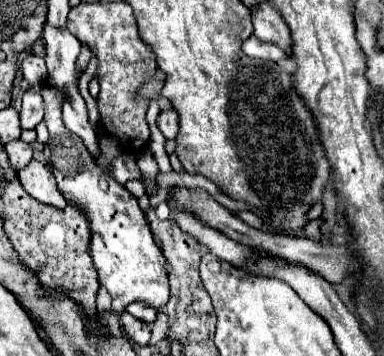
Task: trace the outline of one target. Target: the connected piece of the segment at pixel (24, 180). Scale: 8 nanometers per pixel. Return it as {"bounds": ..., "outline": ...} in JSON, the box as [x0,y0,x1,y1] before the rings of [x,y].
{"bounds":[17,160,67,210],"outline":[[[31,160],[23,170],[19,170],[17,176],[19,176],[19,182],[23,184],[25,192],[29,196],[33,196],[35,200],[55,206],[59,210],[63,210],[67,206],[65,198],[57,190],[57,182],[55,182],[55,176],[49,166],[41,164],[37,160]]]}

